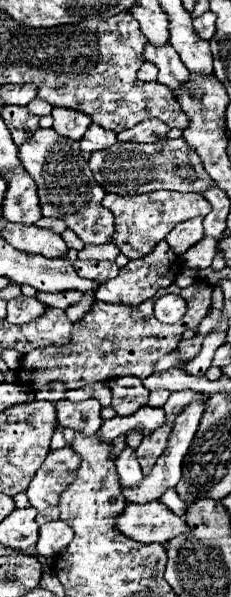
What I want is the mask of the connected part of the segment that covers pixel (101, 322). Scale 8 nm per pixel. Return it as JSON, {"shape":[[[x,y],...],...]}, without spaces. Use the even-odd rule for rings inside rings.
{"shape":[[[194,280],[194,284],[190,284],[188,288],[178,288],[176,284],[170,284],[168,288],[158,290],[158,296],[134,308],[94,302],[92,308],[82,316],[82,320],[74,324],[70,344],[66,348],[40,348],[28,352],[22,358],[16,380],[32,386],[34,390],[42,388],[52,380],[62,380],[70,388],[82,388],[90,382],[112,380],[120,376],[136,376],[144,380],[154,372],[152,368],[156,360],[178,346],[178,342],[182,340],[182,332],[188,328],[196,328],[200,324],[200,320],[210,310],[210,298],[212,298],[212,286],[204,280]],[[170,292],[182,296],[188,304],[188,310],[180,322],[162,324],[154,318],[154,302]]]}

